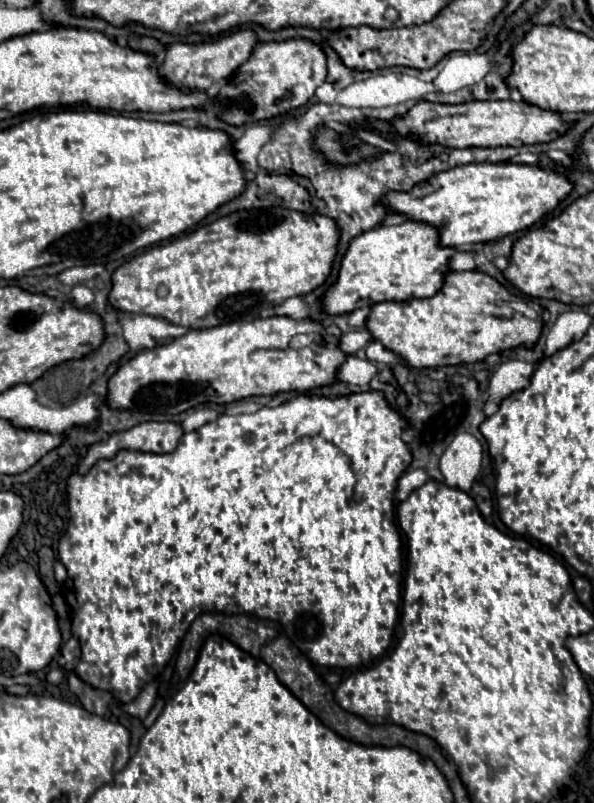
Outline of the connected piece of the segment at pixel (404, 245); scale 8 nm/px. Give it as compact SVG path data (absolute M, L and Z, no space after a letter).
M403 222L399 226L377 226L373 230L367 230L359 236L355 236L345 256L341 258L341 268L337 274L337 280L327 288L327 292L321 296L321 310L329 316L335 314L347 314L355 308L373 306L377 302L385 300L411 300L411 298L429 298L439 292L443 286L443 278L449 272L447 260L457 254L457 248L441 248L439 246L439 234L433 226L421 224L421 222Z

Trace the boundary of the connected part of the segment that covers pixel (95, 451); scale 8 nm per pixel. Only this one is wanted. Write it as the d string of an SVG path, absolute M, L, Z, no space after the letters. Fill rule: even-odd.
M143 422L123 432L113 432L107 442L97 442L89 448L79 464L79 474L87 474L97 460L113 458L119 450L141 450L165 454L177 448L183 428L177 422Z

